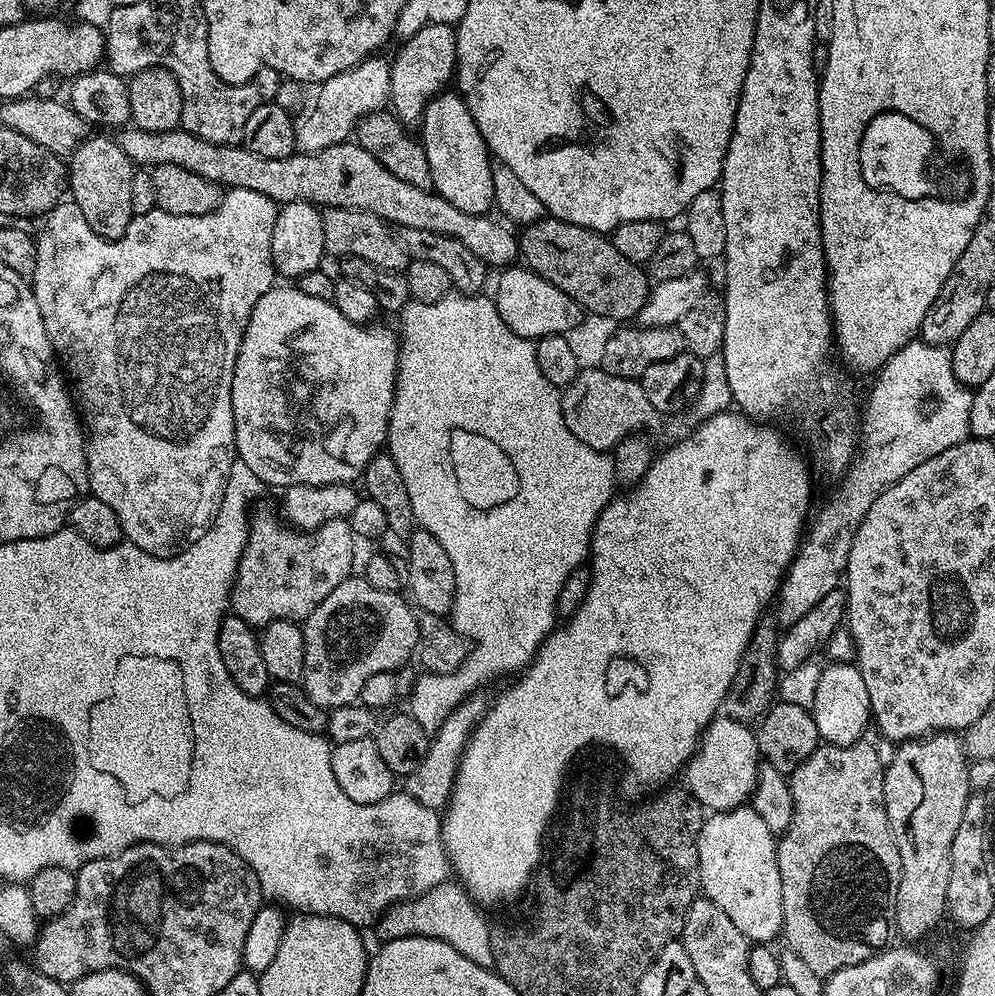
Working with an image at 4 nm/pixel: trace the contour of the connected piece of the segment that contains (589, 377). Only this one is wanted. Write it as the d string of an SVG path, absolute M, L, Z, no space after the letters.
M603 368L581 370L563 389L560 397L562 414L566 418L566 426L586 446L596 448L600 452L608 452L633 434L643 433L658 419L655 408L650 406L650 398L642 390L639 379L627 380L605 372Z

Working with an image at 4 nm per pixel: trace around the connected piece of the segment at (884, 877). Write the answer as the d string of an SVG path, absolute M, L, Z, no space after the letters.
M861 738L846 746L821 743L806 762L792 771L790 794L794 814L776 846L778 874L782 878L783 939L788 939L787 947L821 978L875 956L877 945L868 940L888 940L894 936L894 901L902 862L884 805L886 764L883 759L880 761L875 746L866 741Z

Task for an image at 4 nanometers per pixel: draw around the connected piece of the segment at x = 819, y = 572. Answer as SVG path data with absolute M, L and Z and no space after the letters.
M919 338L912 340L898 354L894 354L875 373L876 381L868 392L868 405L862 408L862 419L858 424L858 451L856 459L848 467L847 472L839 477L840 485L836 493L828 500L828 505L820 513L811 517L806 531L803 533L796 557L792 565L780 581L778 591L774 596L776 616L774 620L781 629L788 628L802 614L810 614L826 594L837 591L841 587L842 577L848 570L850 546L854 542L854 534L866 518L866 510L874 506L874 498L885 492L894 482L906 478L914 466L922 466L926 458L934 458L934 454L942 454L942 450L950 450L950 446L969 439L968 415L972 392L958 382L952 373L952 353L947 347L938 344L928 344Z

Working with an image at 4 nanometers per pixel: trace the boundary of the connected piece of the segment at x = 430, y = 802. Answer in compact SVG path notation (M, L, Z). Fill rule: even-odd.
M473 694L459 704L442 722L442 726L431 737L428 752L420 759L415 770L406 776L402 784L403 791L427 808L443 809L452 797L452 787L456 784L456 767L460 765L460 756L468 745L468 738L476 728L476 723L486 711L483 695Z

